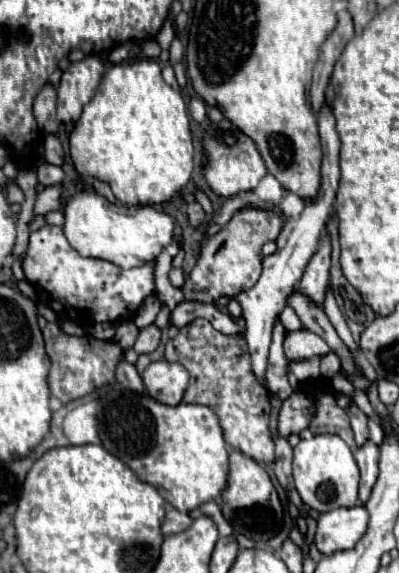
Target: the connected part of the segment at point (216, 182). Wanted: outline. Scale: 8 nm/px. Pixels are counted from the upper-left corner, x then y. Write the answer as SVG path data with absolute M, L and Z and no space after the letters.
M227 119L219 123L209 123L203 133L203 147L207 155L207 167L205 167L205 181L213 189L213 193L221 197L233 197L243 191L251 191L257 187L259 179L267 173L267 167L253 143L253 139L245 137L233 123Z

